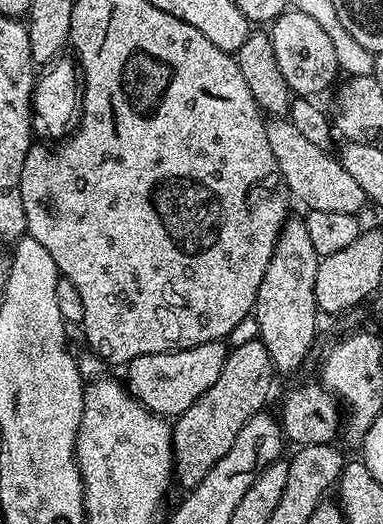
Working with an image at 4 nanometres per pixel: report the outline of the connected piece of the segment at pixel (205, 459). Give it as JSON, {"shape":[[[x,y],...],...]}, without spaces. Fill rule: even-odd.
{"shape":[[[259,338],[243,343],[229,351],[222,374],[218,374],[214,386],[210,386],[210,390],[206,390],[206,394],[202,394],[202,398],[190,406],[190,410],[175,417],[172,424],[174,476],[184,490],[190,490],[202,482],[218,458],[223,458],[226,450],[234,446],[238,430],[242,430],[254,413],[267,405],[264,403],[272,392],[272,379],[277,379],[277,376],[270,354]]]}

